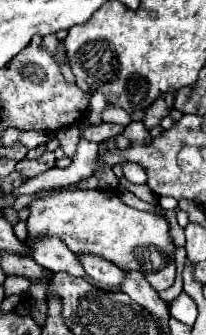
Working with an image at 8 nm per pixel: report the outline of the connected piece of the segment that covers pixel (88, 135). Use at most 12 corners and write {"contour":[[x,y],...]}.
{"contour":[[118,124],[88,126],[82,140],[104,142],[124,130]]}

